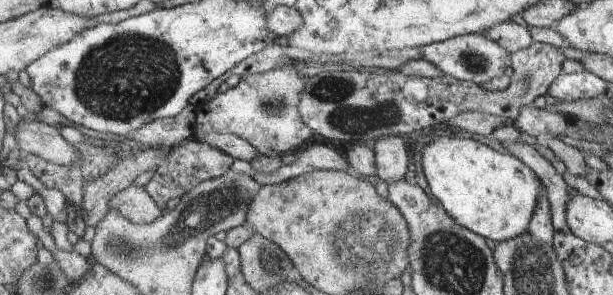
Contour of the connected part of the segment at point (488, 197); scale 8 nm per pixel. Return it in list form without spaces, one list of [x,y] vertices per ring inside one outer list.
[[[444,135],[423,148],[422,168],[431,194],[462,227],[498,242],[530,230],[542,185],[536,172],[519,157],[498,153],[474,139]]]

